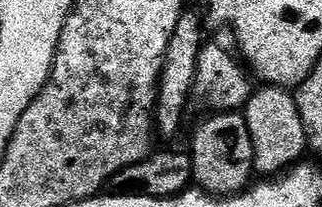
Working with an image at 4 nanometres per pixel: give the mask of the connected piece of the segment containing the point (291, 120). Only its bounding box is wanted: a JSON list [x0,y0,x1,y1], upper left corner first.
[243,85,306,177]

